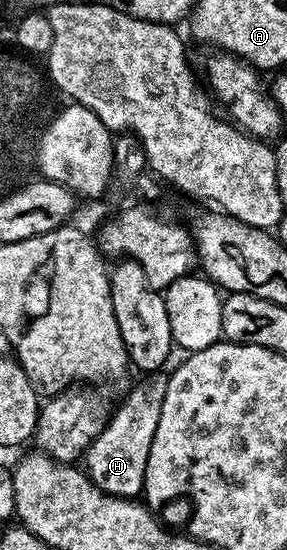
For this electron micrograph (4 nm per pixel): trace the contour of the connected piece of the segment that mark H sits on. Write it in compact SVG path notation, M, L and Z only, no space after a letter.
M153 372L142 378L145 379L124 395L126 398L122 400L121 407L112 411L109 421L83 455L85 473L103 494L129 496L134 493L133 489L137 489L137 492L145 489L147 456L151 452L151 440L155 440L167 378L161 372Z

